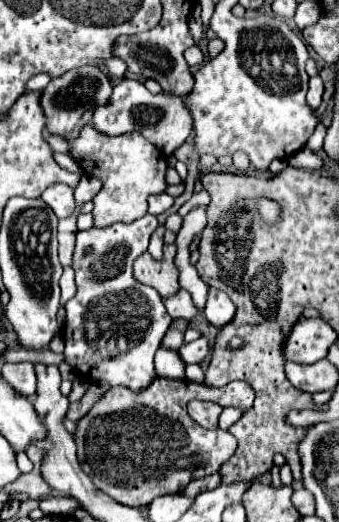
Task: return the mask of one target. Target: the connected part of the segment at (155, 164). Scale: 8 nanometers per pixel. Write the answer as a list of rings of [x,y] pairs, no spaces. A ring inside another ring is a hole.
[[[85,125],[81,129],[81,135],[75,141],[69,141],[69,145],[71,145],[71,157],[79,165],[87,163],[87,173],[89,173],[89,161],[95,161],[95,165],[91,167],[91,175],[103,181],[103,189],[93,199],[95,223],[101,227],[113,225],[117,221],[135,221],[145,216],[148,213],[149,196],[165,193],[167,189],[165,181],[167,159],[141,133],[133,131],[119,137],[109,137],[95,131],[91,125]],[[125,165],[131,165],[131,169],[127,169]]]

